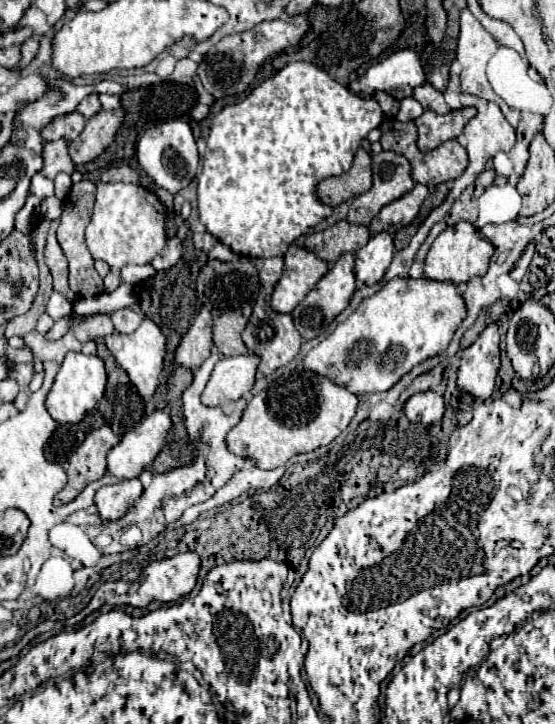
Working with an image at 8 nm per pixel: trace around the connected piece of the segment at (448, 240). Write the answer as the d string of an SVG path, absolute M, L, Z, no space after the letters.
M457 223L447 227L431 245L425 259L425 279L433 281L451 281L455 285L467 283L475 275L485 275L489 269L489 259L493 255L493 243L481 235L481 231L473 223Z

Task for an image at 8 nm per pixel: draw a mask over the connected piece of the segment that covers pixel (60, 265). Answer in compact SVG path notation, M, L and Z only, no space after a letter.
M53 221L51 223L51 229L49 229L49 237L47 237L47 247L45 247L45 261L47 261L47 267L53 275L53 287L57 293L61 293L67 301L77 301L77 295L69 289L67 285L67 259L55 239L55 229L57 229L59 221Z

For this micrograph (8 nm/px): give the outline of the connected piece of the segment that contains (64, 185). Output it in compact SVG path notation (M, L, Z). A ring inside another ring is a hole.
M59 173L55 177L55 197L59 199L65 199L71 191L71 177L67 173Z

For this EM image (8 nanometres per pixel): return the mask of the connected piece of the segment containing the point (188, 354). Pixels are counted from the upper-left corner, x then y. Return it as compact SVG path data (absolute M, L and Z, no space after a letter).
M203 307L195 317L187 335L181 339L175 353L175 363L195 369L209 357L211 347L213 347L213 317L209 309Z

